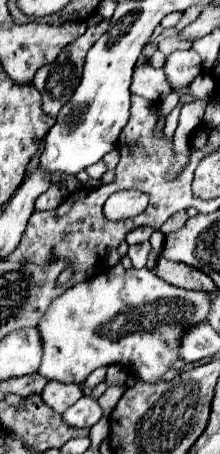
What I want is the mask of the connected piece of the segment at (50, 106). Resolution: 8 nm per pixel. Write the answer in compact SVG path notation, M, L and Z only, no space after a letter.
M103 20L99 26L87 28L87 32L83 36L79 36L75 42L71 42L67 48L61 50L61 54L57 56L57 60L53 64L47 64L43 68L39 68L39 72L33 78L35 88L41 92L43 96L43 112L49 116L57 116L59 110L63 108L63 104L67 104L67 100L71 100L75 88L79 86L79 78L81 78L81 70L83 70L83 60L87 50L103 36L103 32L107 32L109 28L109 20Z

